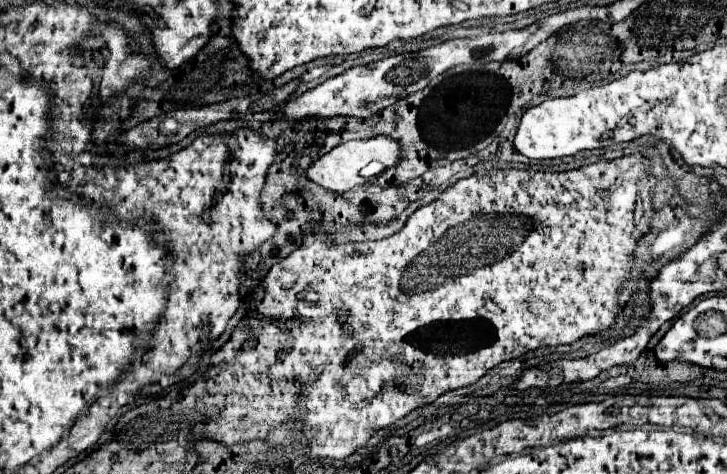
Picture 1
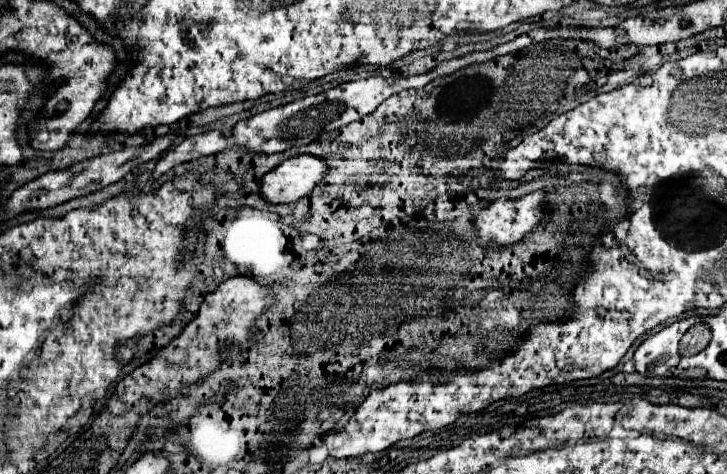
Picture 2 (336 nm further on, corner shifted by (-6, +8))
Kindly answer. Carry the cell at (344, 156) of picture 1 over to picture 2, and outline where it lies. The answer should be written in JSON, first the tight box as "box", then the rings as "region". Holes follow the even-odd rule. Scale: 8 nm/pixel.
{"box":[261,155,331,203],"region":[[[295,155],[261,179],[261,195],[271,203],[295,203],[307,197],[331,167],[315,155]]]}

